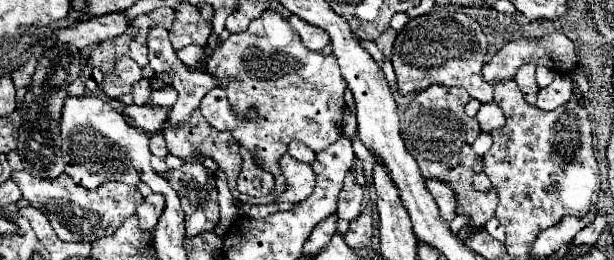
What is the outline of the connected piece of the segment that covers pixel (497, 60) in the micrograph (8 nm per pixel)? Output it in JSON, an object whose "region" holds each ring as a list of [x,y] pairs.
{"region":[[[549,33],[545,37],[537,37],[537,39],[527,39],[527,37],[519,37],[509,41],[507,45],[503,45],[483,67],[483,79],[485,81],[503,81],[503,79],[513,79],[517,69],[525,63],[535,63],[535,65],[545,65],[555,73],[573,73],[577,67],[577,55],[575,55],[575,45],[573,41],[563,35],[563,33]]]}

